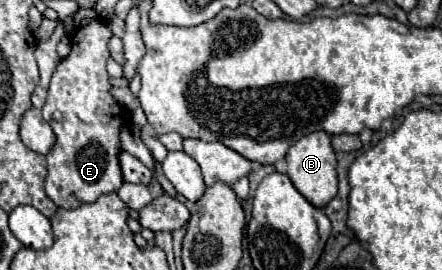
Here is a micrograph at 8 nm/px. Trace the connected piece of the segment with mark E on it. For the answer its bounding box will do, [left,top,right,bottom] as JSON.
[43,20,131,208]

